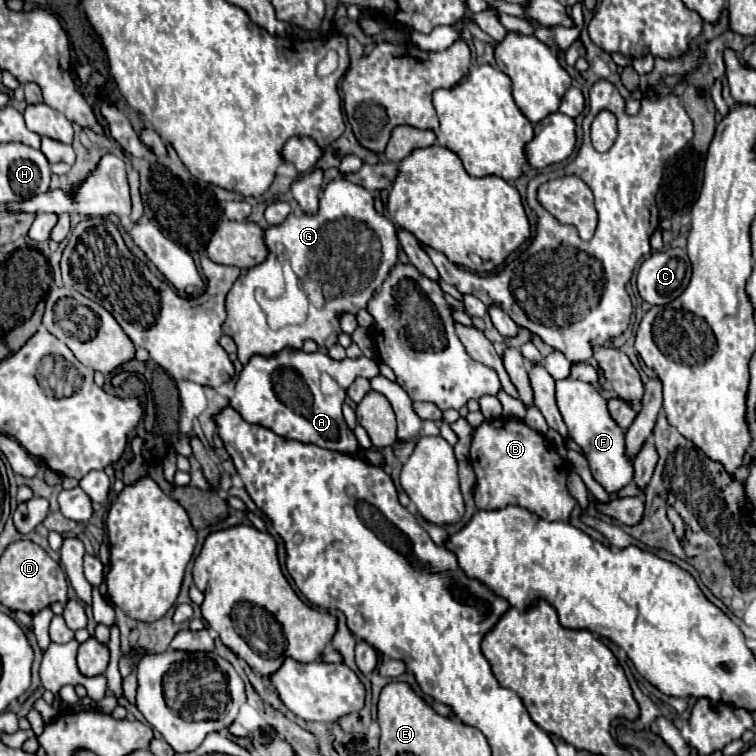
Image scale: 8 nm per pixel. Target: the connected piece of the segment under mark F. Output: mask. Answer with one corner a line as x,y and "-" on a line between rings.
562,379
556,381
556,403
564,417
570,437
580,445
584,457
588,459
592,477
608,491
616,493
634,481
634,467
632,459
626,457
626,443
624,443
624,429
610,417
606,409
606,399
596,389
596,385
578,381
578,379

